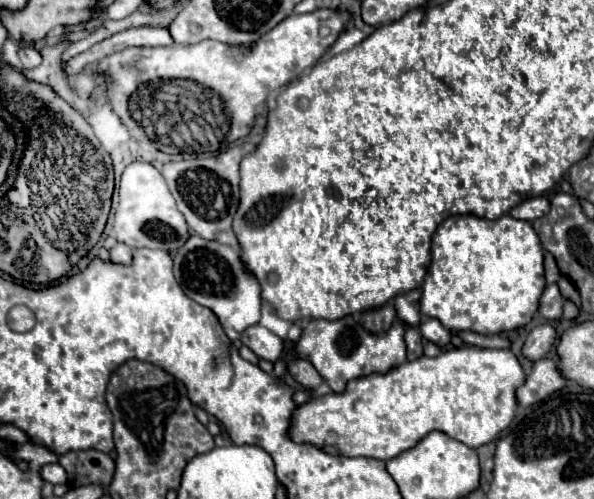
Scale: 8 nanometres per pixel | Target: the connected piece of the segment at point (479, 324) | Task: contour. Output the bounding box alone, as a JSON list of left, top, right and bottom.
[419,214,545,334]

